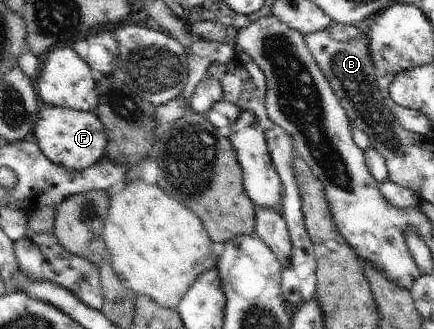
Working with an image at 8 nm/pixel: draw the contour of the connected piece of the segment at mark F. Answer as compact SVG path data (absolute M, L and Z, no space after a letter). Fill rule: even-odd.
M43 105L37 114L37 122L30 138L35 140L41 152L53 161L53 164L74 171L93 166L106 154L109 142L107 129L95 113L51 105Z

